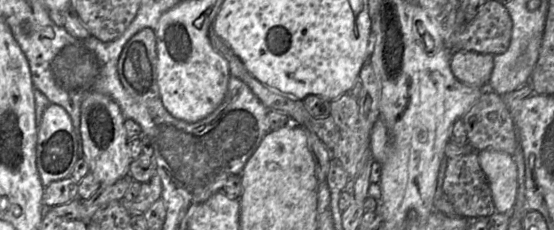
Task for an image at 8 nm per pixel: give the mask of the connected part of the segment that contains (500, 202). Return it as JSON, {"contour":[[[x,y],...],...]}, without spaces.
{"contour":[[[486,149],[478,152],[480,166],[492,192],[496,212],[510,213],[516,204],[518,171],[513,156]]]}

